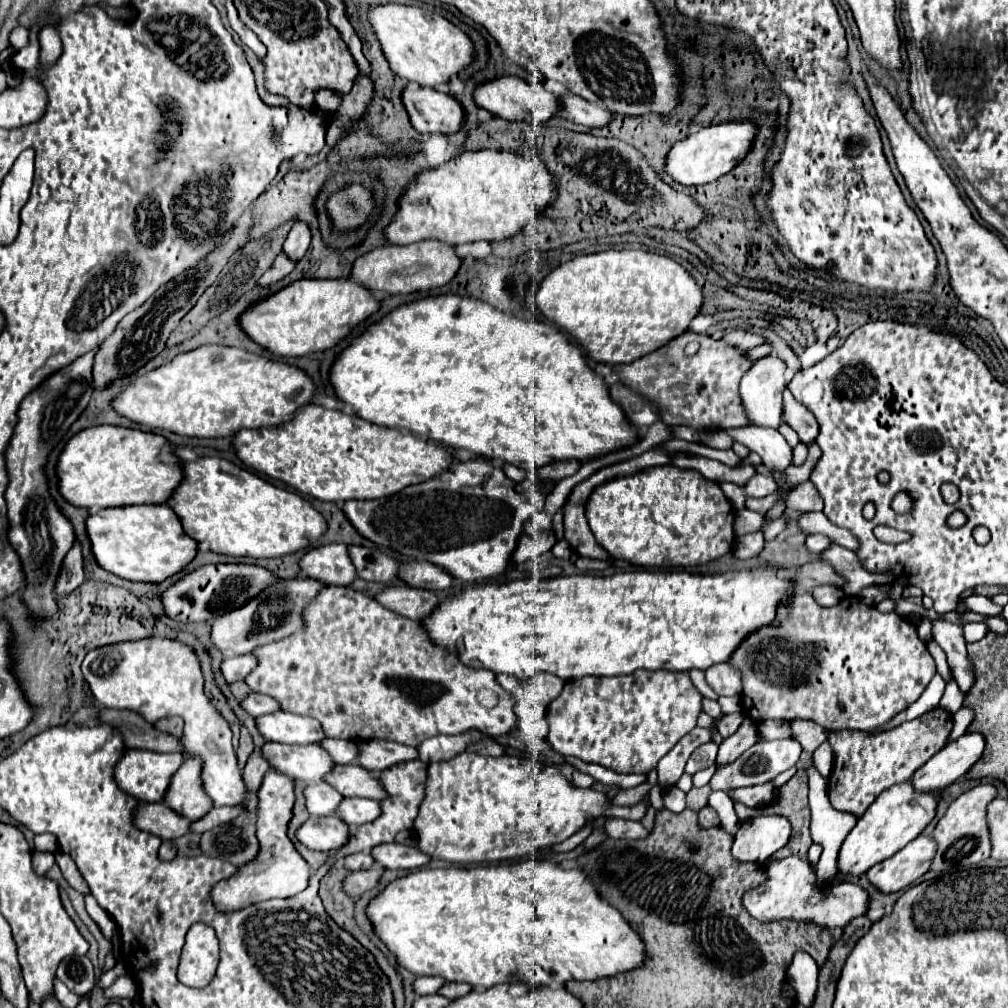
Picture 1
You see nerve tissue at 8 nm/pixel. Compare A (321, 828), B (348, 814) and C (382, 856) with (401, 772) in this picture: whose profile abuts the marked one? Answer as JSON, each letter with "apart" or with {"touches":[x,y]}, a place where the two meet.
{"A":{"touches":[346,843]},"B":{"touches":[373,820]},"C":{"touches":[381,843]}}

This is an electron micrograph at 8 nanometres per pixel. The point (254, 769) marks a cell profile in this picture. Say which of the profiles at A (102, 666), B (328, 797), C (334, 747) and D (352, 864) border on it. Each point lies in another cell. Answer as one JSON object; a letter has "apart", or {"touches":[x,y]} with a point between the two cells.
{"A":{"touches":[245,782]},"B":"apart","C":"apart","D":"apart"}

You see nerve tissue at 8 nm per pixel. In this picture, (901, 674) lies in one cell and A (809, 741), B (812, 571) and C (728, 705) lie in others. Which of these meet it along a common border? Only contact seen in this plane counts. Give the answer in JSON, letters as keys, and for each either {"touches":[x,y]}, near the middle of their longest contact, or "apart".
{"A":{"touches":[812,721]},"B":{"touches":[803,592]},"C":{"touches":[741,703]}}

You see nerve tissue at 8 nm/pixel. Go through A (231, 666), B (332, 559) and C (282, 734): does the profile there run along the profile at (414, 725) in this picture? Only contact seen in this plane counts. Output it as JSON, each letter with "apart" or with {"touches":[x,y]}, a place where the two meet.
{"A":{"touches":[255,668]},"B":{"touches":[336,585]},"C":{"touches":[308,716]}}

